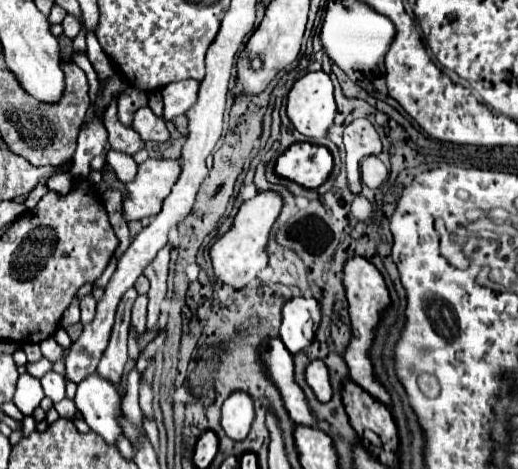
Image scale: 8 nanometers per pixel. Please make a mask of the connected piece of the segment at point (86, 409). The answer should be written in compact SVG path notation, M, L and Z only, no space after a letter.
M96 373L86 377L78 383L74 403L90 429L96 431L108 445L116 445L118 437L124 437L122 425L118 423L122 397L106 379Z

